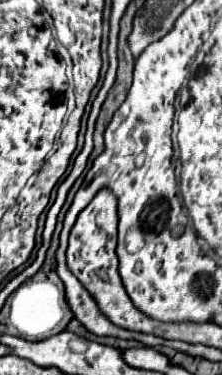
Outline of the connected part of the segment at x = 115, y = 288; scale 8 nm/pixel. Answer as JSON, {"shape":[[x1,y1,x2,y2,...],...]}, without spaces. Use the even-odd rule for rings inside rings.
{"shape":[[105,189,105,191,99,191,93,197,93,201,79,213,79,217,71,229,69,245,65,251,67,267,81,281,81,285,87,289,87,293,95,299,99,311,103,315,107,315,107,319,111,319,115,325,119,325,123,329,159,335,163,339,173,339,173,333,167,331,167,325,153,321,147,315,143,315,141,311,137,311,133,307,131,299,125,295,121,277,117,273,115,247,117,247,117,199,109,189]]}

